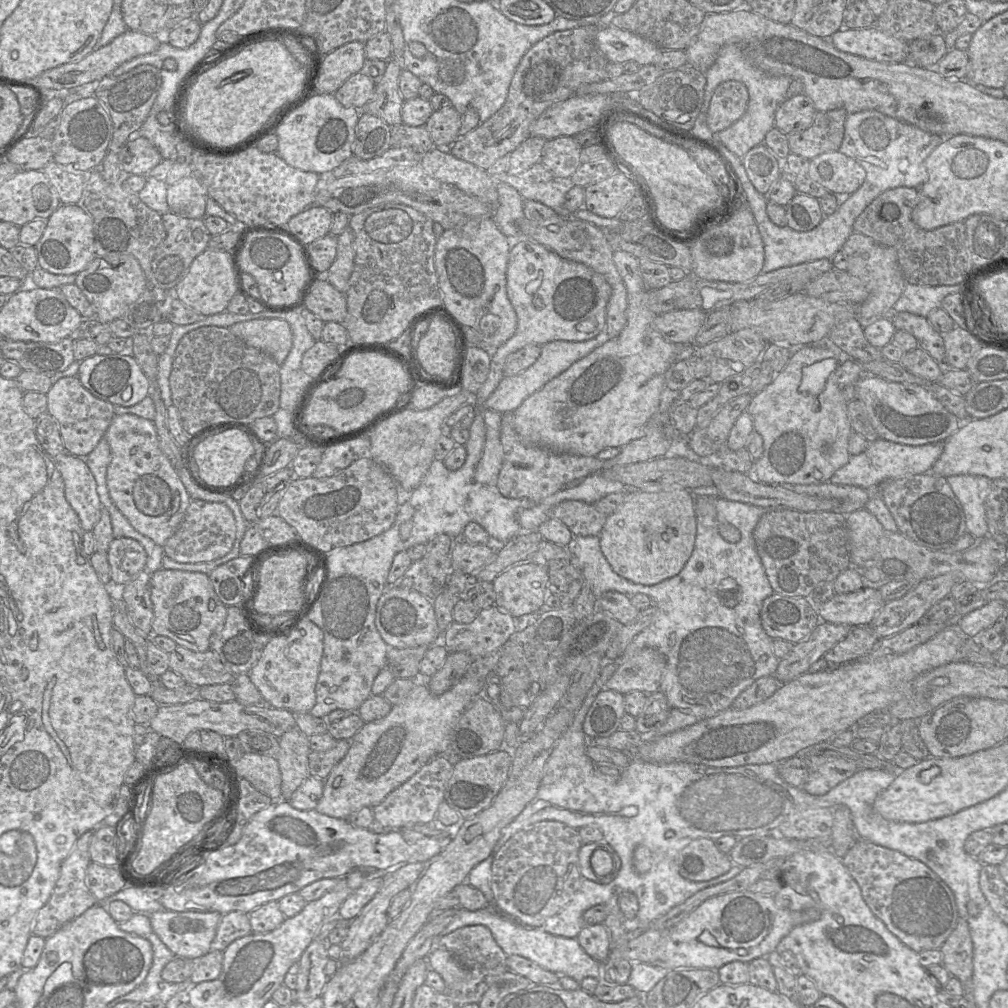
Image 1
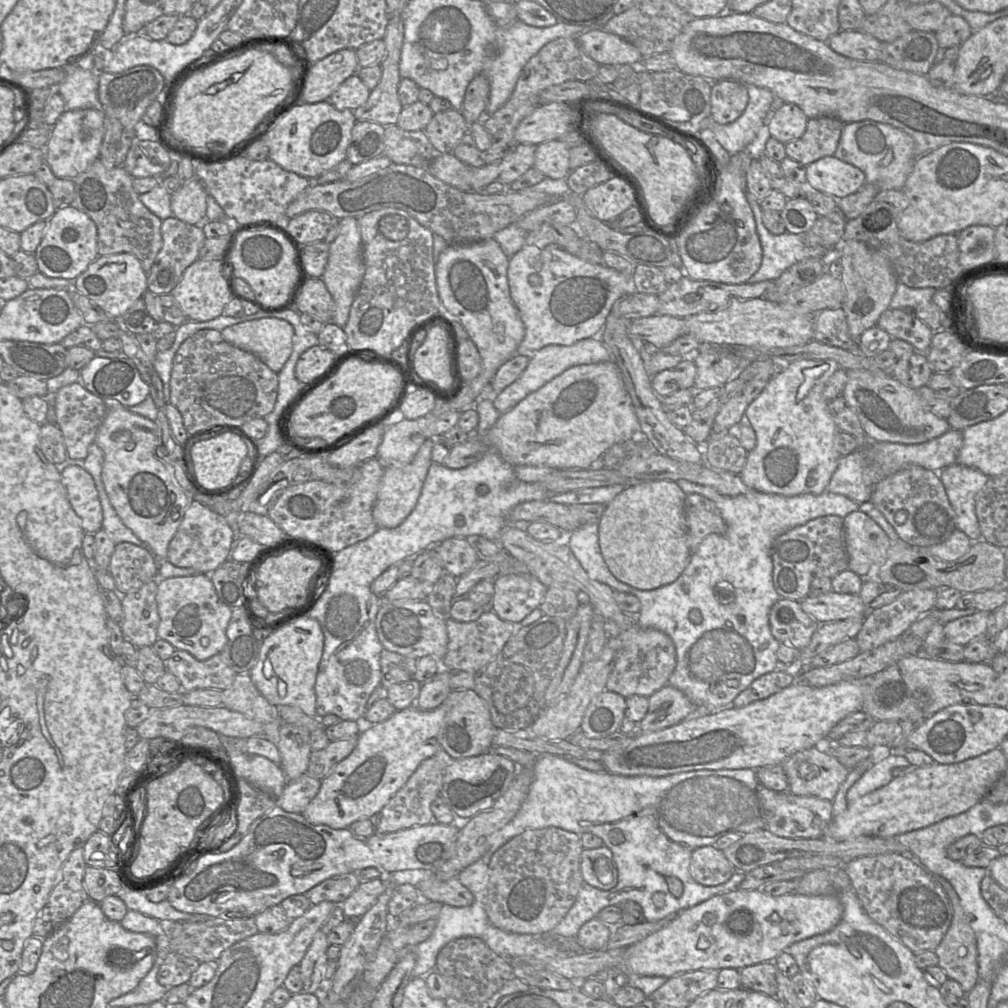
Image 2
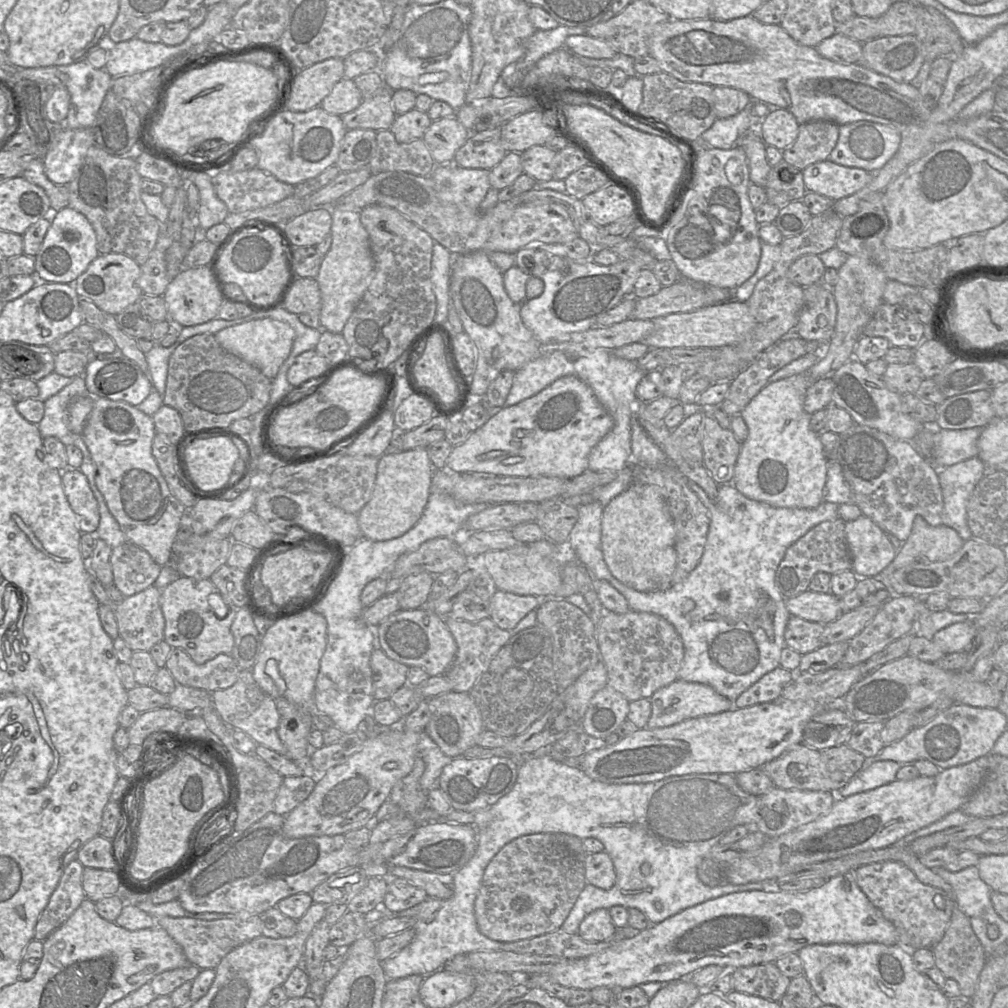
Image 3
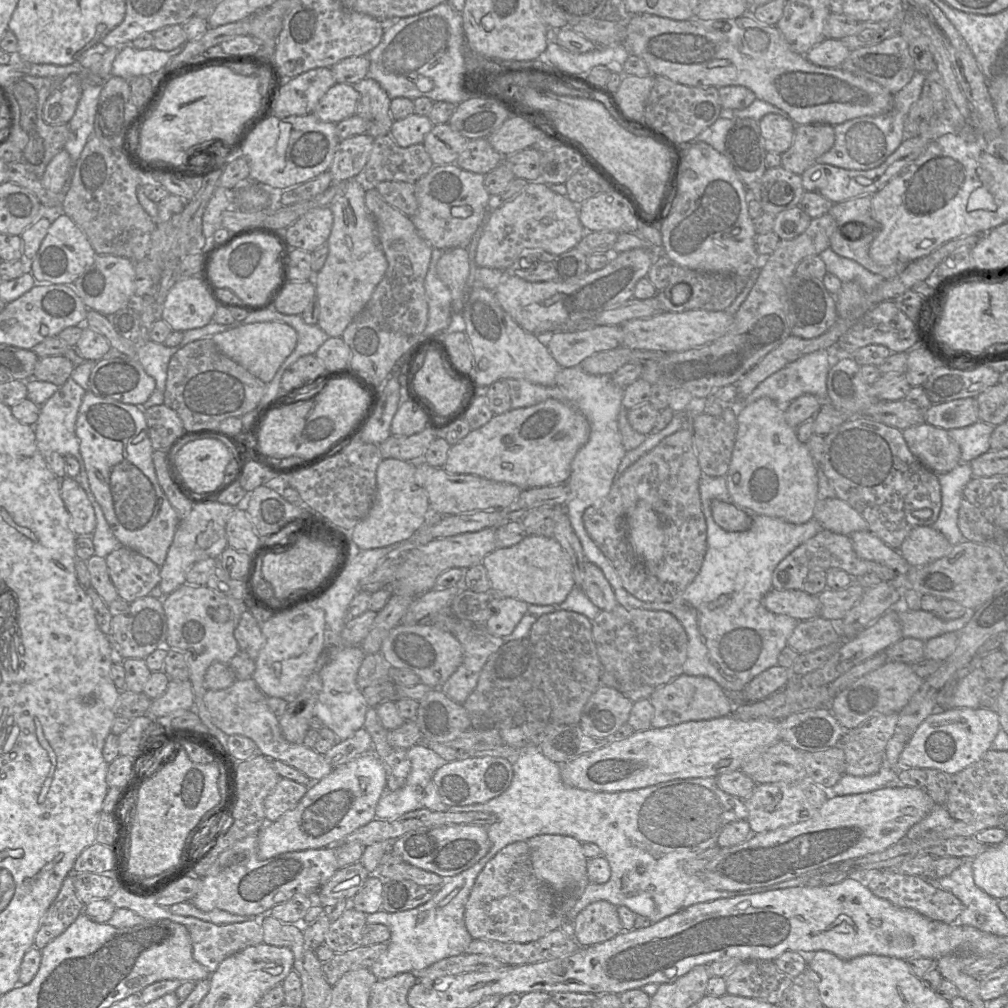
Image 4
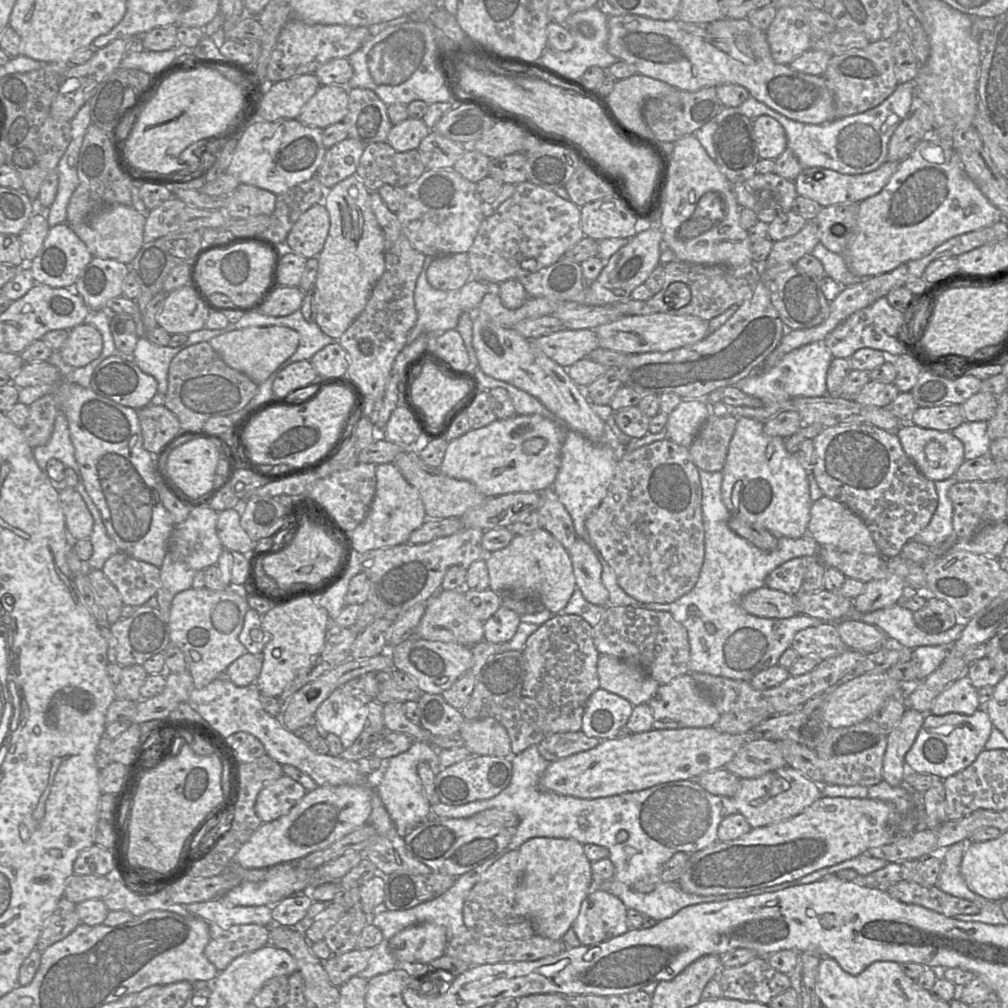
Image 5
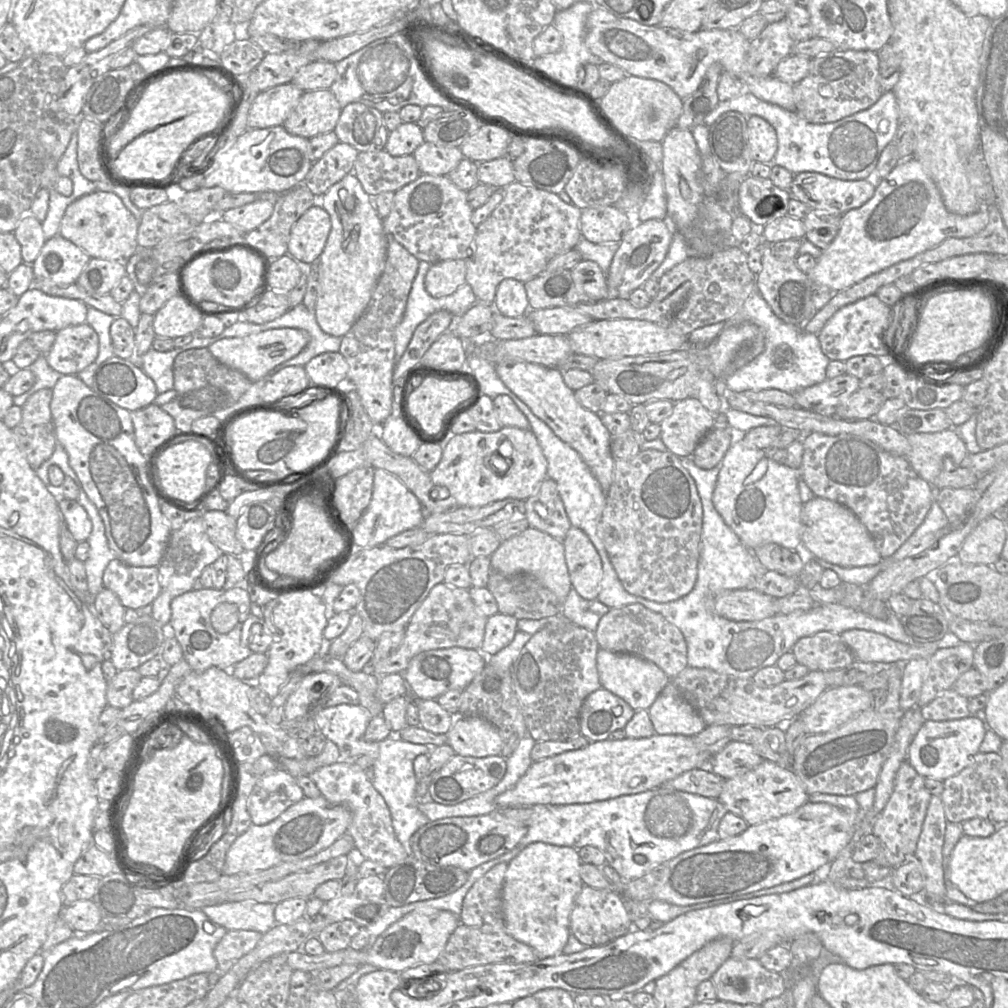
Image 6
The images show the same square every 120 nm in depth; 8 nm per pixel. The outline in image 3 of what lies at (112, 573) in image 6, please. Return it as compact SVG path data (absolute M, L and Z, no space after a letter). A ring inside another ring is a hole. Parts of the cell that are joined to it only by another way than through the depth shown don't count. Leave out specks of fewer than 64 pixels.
M131 542L112 548L110 563L113 583L124 597L154 585L161 572L149 553Z

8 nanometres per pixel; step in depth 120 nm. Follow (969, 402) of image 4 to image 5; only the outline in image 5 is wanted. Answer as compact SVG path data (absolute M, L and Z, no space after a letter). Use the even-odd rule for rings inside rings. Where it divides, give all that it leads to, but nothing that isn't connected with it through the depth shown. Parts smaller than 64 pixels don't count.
M944 404L936 407L918 407L911 422L919 427L952 431L965 421L961 405Z

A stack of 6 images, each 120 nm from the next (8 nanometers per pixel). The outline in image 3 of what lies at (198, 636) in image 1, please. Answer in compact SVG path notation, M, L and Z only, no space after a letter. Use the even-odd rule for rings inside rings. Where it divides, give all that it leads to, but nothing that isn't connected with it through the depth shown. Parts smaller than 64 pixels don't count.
M178 577L161 590L160 606L165 619L164 641L172 648L182 648L197 664L219 654L231 654L234 645L231 625L239 608L225 602L210 579Z

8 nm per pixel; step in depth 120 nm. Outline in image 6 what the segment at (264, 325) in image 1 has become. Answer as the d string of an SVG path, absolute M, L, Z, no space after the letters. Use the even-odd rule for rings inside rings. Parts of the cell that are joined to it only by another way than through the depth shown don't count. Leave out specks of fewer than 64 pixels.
M295 328L269 329L240 337L226 337L208 346L211 354L225 366L244 374L251 382L262 379L277 365L298 355L309 343L307 331Z

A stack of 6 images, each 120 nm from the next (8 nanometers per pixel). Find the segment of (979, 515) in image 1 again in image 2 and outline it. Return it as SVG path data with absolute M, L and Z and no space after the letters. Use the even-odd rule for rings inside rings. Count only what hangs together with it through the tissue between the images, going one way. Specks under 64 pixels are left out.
M958 462L939 471L939 477L956 514L956 528L967 534L972 542L982 539L975 502L989 477L977 468Z

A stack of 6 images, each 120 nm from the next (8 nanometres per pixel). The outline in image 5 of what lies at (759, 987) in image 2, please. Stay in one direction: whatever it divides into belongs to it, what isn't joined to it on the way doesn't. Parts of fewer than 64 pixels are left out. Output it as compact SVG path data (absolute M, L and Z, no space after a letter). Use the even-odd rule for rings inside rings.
M755 957L741 966L722 967L717 978L723 997L761 1004L769 1004L772 998L791 988L790 976L774 969L769 964L767 957Z

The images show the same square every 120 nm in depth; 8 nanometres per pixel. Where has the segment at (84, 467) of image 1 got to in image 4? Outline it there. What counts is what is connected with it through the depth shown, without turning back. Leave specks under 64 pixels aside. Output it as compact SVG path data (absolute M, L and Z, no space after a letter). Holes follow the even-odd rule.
M66 476L60 479L60 496L69 513L73 533L91 536L96 527L96 517L84 489L74 478Z

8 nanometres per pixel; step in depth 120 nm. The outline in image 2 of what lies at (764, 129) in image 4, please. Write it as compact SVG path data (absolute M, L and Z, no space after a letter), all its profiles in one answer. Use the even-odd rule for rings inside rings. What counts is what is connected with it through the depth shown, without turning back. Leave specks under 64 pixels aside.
M784 102L767 120L768 135L786 144L800 138L807 123L808 118L799 106Z

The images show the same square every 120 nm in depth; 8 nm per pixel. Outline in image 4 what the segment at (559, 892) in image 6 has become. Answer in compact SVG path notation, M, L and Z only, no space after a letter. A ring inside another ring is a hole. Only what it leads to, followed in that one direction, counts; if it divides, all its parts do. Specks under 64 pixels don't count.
M544 834L528 841L530 858L536 877L555 891L575 891L577 900L590 883L587 873L588 858L580 841L571 836Z

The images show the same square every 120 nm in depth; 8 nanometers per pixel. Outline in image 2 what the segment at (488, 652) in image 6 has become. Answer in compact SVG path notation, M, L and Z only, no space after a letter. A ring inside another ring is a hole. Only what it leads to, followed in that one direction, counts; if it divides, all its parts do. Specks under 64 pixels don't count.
M528 572L498 575L494 579L491 609L503 620L520 623L544 599L547 587Z

